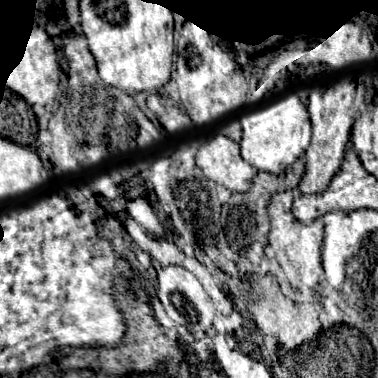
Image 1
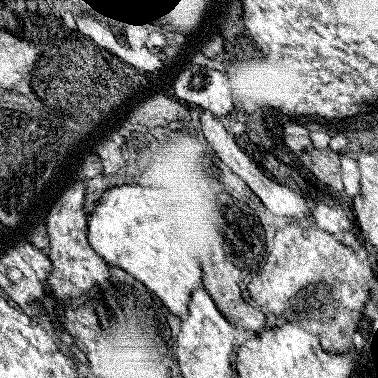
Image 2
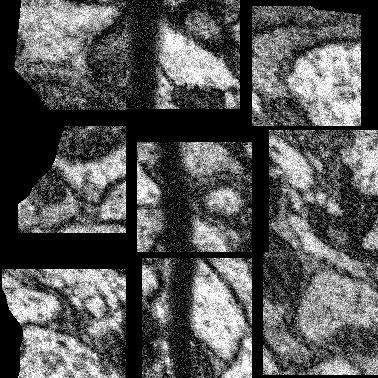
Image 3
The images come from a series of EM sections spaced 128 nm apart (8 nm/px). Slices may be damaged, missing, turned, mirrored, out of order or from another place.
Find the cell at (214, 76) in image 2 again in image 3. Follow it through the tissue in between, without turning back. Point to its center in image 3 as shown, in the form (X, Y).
(279, 149)

